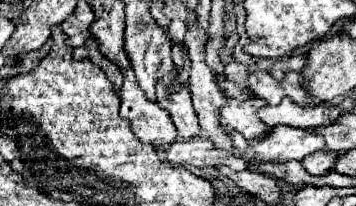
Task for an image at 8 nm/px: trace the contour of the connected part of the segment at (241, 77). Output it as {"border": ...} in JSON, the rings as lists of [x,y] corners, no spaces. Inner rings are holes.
{"border":[[[231,61],[225,66],[224,75],[227,79],[239,83],[241,87],[247,85],[247,75],[249,75],[249,70],[246,66],[235,61]]]}

